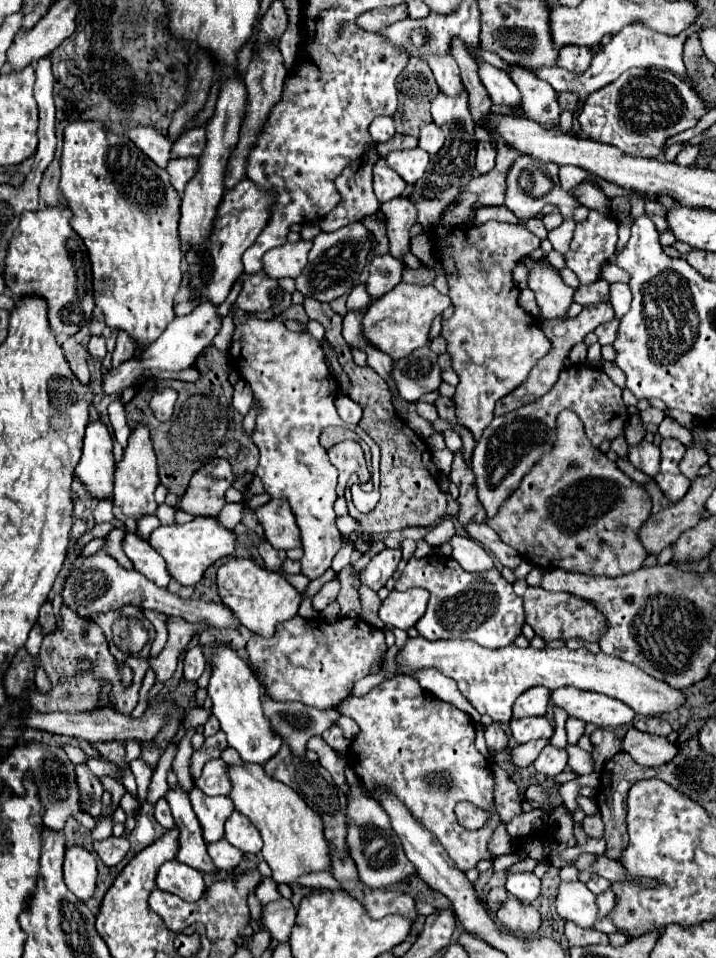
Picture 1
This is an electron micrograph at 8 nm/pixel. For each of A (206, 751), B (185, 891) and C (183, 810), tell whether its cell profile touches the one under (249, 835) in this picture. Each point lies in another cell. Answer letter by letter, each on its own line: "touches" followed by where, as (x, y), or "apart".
A: apart
B: apart
C: apart

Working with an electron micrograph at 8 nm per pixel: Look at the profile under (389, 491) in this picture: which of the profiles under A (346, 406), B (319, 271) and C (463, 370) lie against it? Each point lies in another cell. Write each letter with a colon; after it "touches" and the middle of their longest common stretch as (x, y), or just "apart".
A: touches (359, 405)
B: touches (316, 299)
C: apart

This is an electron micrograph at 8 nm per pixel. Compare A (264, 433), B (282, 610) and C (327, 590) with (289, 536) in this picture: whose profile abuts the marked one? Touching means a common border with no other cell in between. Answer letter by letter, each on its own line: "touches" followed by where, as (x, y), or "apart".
A: touches (294, 516)
B: apart
C: apart

